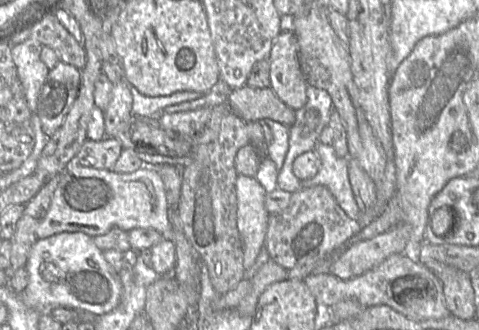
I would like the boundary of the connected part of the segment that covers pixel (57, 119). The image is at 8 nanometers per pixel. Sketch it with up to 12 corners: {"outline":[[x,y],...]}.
{"outline":[[61,60],[49,71],[36,107],[48,138],[74,103],[81,69]]}

